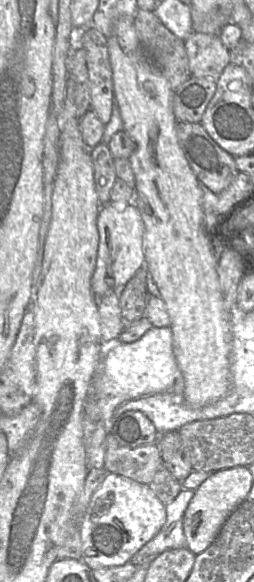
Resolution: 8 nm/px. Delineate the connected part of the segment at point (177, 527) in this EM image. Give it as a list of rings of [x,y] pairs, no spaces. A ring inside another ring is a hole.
[[[182,488],[166,505],[166,520],[161,530],[130,559],[131,563],[136,566],[144,565],[164,551],[187,547],[183,532],[183,515],[194,492],[194,490]]]

